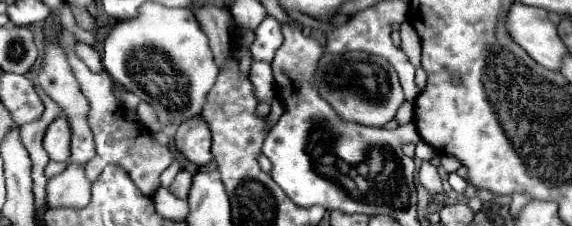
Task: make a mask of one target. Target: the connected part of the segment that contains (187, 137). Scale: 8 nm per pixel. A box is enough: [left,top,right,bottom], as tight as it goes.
[174,117,212,165]

